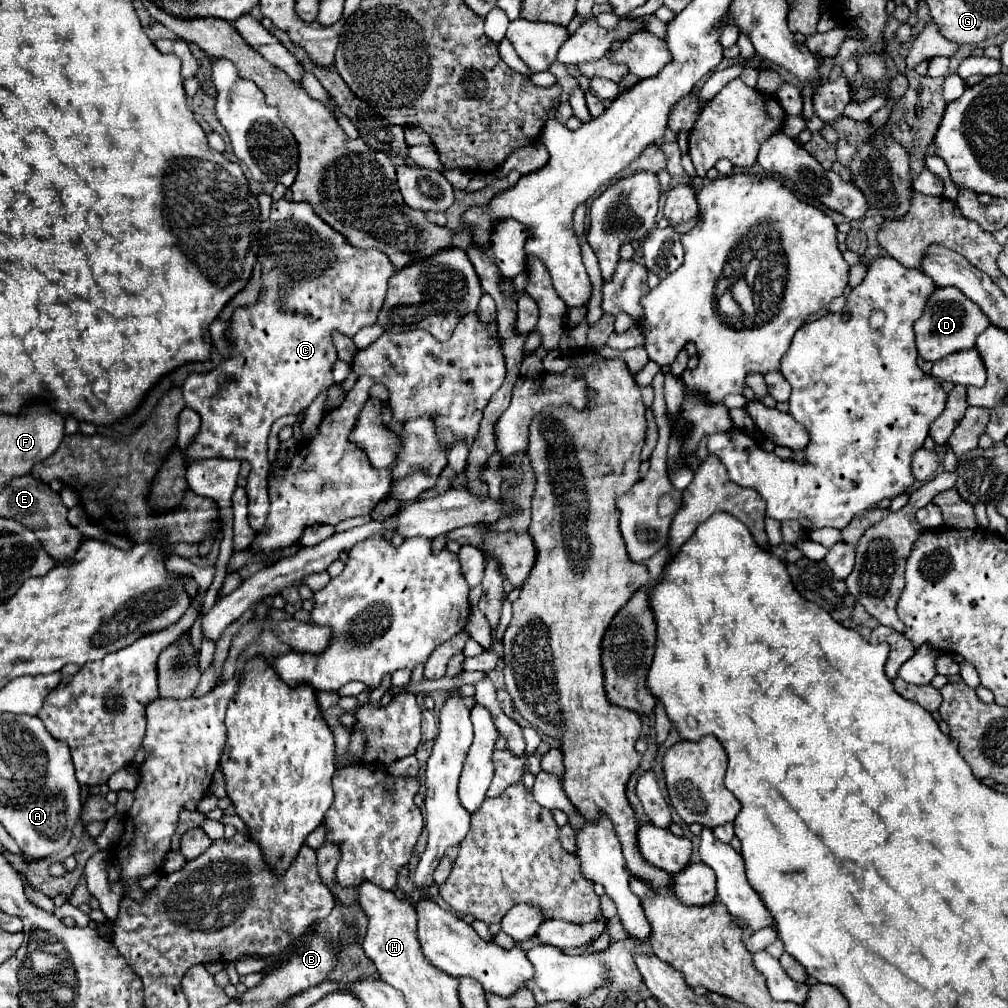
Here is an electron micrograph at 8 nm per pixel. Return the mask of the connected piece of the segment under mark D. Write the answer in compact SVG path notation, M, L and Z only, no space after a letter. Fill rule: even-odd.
M952 286L936 288L928 296L924 314L914 324L918 354L928 362L936 362L948 354L972 350L978 334L984 332L988 324L990 324L988 318L984 318L984 314L980 314L980 306L976 306L976 302L968 302L966 294L960 294L960 290L956 290Z

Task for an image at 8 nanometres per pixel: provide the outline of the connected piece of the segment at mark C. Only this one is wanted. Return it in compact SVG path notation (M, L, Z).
M284 198L272 204L272 214L260 228L258 262L262 264L260 298L252 306L236 308L224 334L230 344L230 358L224 358L210 372L190 374L182 386L186 406L196 410L202 418L200 432L186 450L186 460L238 458L252 464L246 494L248 522L256 532L264 528L270 508L270 462L266 458L266 438L270 426L284 414L298 414L306 410L324 388L334 384L332 364L338 356L330 338L332 332L340 330L352 338L360 328L372 326L384 302L388 278L394 274L394 266L384 252L352 246L344 236L332 230L332 226L328 226L306 202L292 202Z

